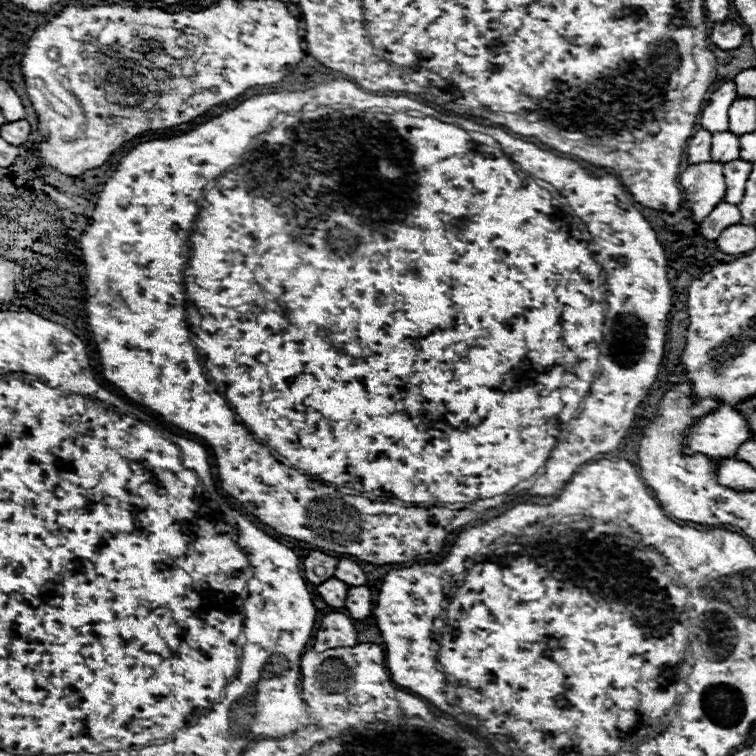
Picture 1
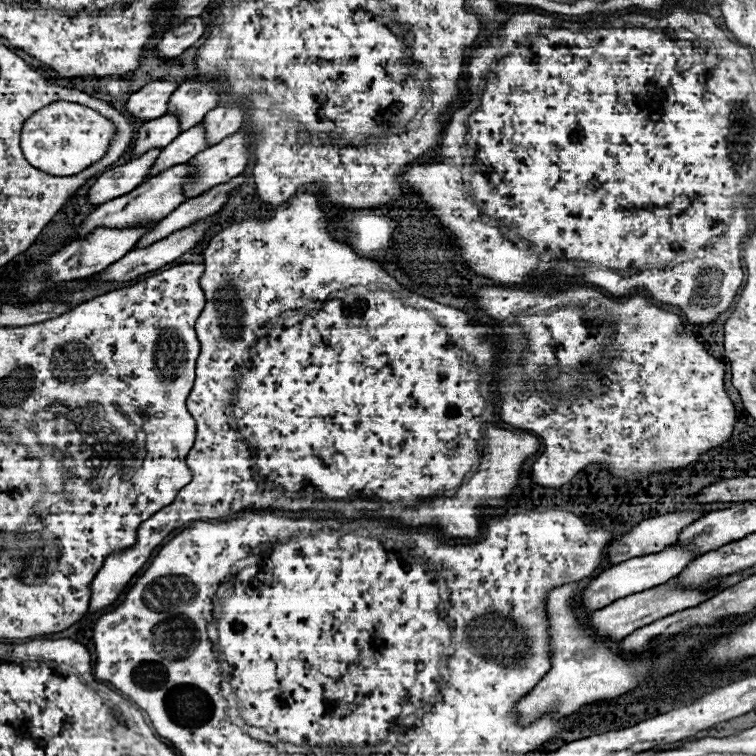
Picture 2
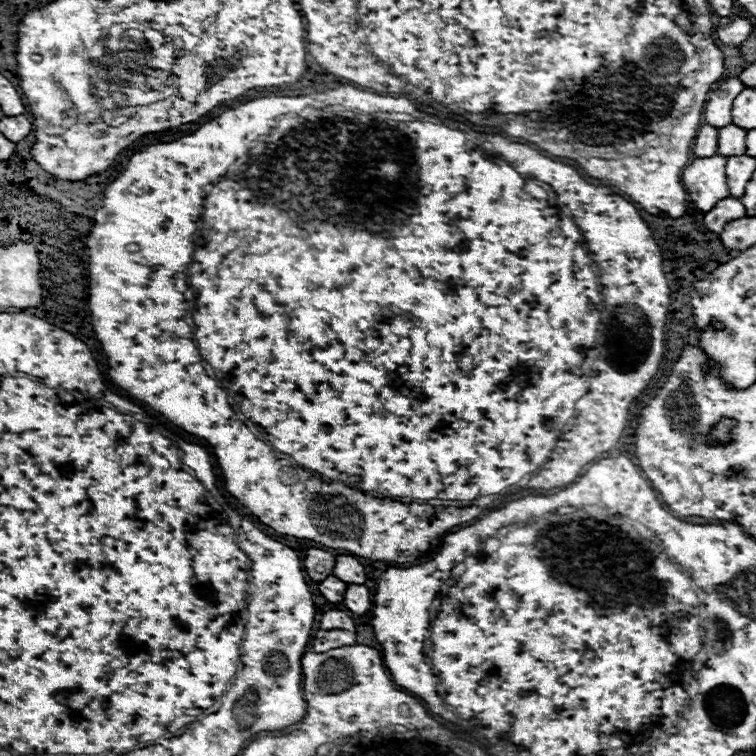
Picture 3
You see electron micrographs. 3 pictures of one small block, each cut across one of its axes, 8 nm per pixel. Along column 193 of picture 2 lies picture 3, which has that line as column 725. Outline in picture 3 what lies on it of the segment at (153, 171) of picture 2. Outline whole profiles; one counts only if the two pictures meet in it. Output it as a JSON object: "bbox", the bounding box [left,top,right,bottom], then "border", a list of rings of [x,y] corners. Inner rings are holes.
{"bbox":[718,124,746,158],"border":[[[734,124],[718,130],[718,154],[726,154],[726,158],[734,154],[744,154],[746,150],[744,138],[746,138],[746,130],[740,130]]]}

